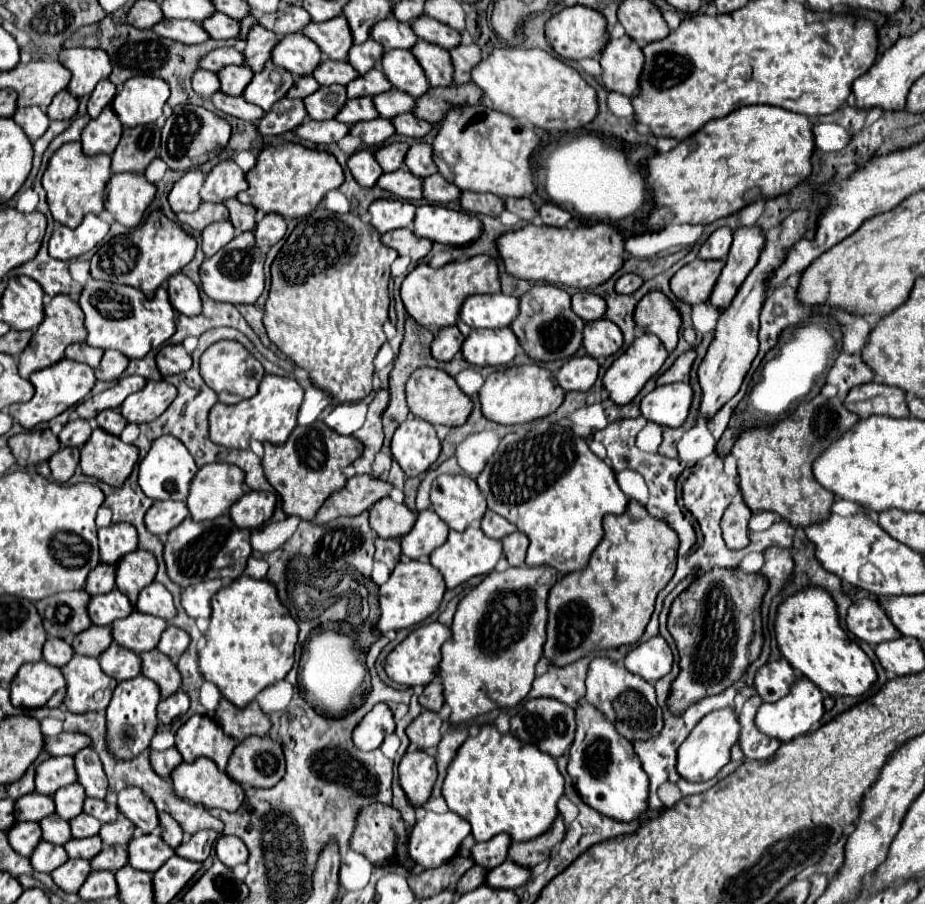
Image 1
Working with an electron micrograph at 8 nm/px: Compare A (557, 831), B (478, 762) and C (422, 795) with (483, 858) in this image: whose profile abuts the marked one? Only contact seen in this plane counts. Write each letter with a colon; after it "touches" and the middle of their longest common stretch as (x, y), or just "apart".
A: touches (508, 850)
B: touches (497, 835)
C: apart

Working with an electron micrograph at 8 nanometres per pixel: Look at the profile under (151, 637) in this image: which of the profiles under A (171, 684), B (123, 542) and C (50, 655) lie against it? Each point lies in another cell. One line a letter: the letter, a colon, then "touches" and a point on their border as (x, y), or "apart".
A: touches (148, 650)
B: apart
C: apart

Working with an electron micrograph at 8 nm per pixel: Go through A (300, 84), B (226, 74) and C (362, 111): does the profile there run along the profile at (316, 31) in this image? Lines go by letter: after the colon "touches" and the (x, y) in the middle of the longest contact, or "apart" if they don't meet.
A: apart
B: apart
C: apart

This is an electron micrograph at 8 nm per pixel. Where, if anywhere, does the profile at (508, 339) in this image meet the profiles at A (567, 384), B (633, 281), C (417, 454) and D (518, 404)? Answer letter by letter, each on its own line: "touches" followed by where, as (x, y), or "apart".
A: apart
B: apart
C: apart
D: touches (504, 365)

